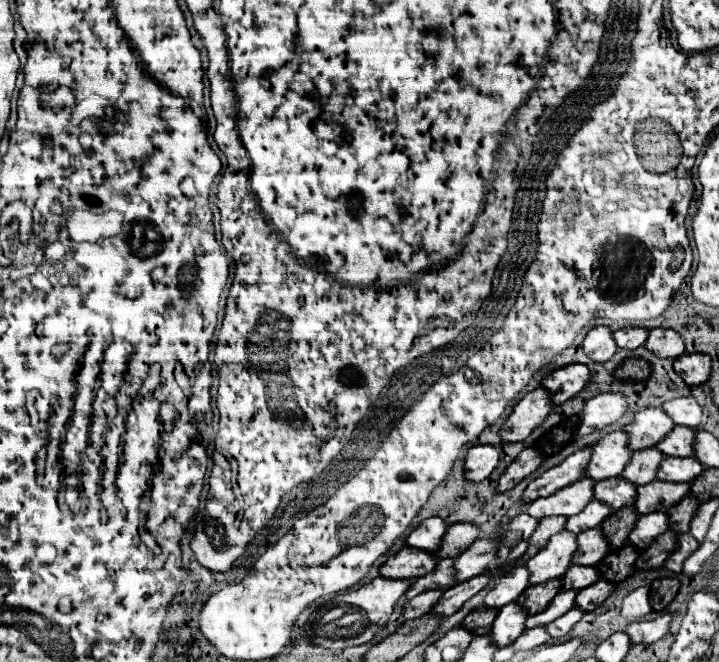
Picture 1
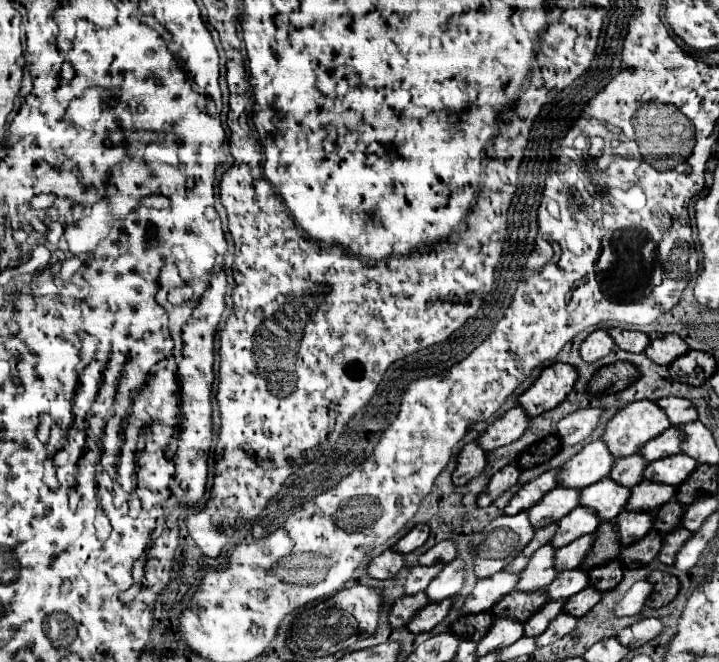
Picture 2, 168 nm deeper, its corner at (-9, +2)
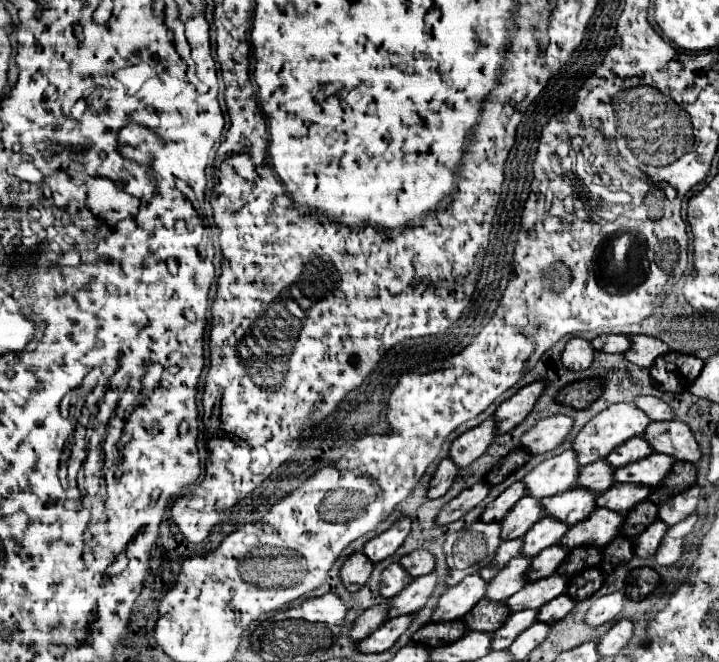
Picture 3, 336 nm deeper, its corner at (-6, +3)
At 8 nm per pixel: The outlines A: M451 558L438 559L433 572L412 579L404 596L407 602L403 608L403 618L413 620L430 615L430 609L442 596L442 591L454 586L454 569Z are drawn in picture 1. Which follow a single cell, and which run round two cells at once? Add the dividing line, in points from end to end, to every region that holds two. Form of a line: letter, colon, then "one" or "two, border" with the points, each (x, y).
A: two, border (441, 591), (438, 588), (420, 591), (407, 599)

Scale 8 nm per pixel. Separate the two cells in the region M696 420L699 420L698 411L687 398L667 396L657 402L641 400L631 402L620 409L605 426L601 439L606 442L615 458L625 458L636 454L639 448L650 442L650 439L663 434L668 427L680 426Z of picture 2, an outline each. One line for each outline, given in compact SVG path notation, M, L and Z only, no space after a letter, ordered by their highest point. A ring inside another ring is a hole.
M667 396L657 401L656 404L664 410L673 426L680 426L699 420L698 411L694 404L687 398Z
M654 401L631 402L608 422L601 439L615 458L633 456L639 448L672 426L666 412Z

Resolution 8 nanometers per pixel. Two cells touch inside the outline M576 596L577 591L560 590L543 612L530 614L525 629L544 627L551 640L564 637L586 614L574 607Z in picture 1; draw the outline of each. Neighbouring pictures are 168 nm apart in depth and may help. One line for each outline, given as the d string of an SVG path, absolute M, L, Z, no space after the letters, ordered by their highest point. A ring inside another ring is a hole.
M560 590L553 600L543 612L537 614L530 614L525 622L525 629L532 629L537 627L544 627L546 624L557 620L564 616L571 608L574 608L574 600L576 600L577 591L574 590Z
M571 608L564 616L553 620L544 626L545 632L549 634L550 639L558 639L564 637L569 631L583 619L585 612L579 608Z

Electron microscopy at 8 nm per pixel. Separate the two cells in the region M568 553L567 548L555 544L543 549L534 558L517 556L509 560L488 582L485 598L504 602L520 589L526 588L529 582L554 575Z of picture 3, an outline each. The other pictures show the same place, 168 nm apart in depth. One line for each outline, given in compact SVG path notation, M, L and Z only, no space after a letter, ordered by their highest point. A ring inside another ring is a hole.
M558 544L543 549L536 557L531 558L530 570L527 570L527 581L533 582L554 575L568 553L567 548Z
M517 556L502 567L501 571L488 582L485 598L504 602L508 597L526 588L527 570L530 570L531 558Z

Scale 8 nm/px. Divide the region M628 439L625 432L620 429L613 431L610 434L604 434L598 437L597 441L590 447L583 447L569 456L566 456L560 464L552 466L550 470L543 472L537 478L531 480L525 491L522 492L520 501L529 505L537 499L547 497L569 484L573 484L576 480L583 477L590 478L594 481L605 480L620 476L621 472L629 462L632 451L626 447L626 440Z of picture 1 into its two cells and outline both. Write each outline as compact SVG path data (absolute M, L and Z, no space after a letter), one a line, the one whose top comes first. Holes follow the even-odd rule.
M620 429L599 436L597 441L590 445L590 458L584 477L600 481L620 476L632 453L626 447L627 439L626 433Z
M583 447L582 450L566 456L560 464L552 466L550 470L531 480L522 492L520 501L529 505L537 499L555 494L561 488L580 480L584 477L589 458L590 447Z

